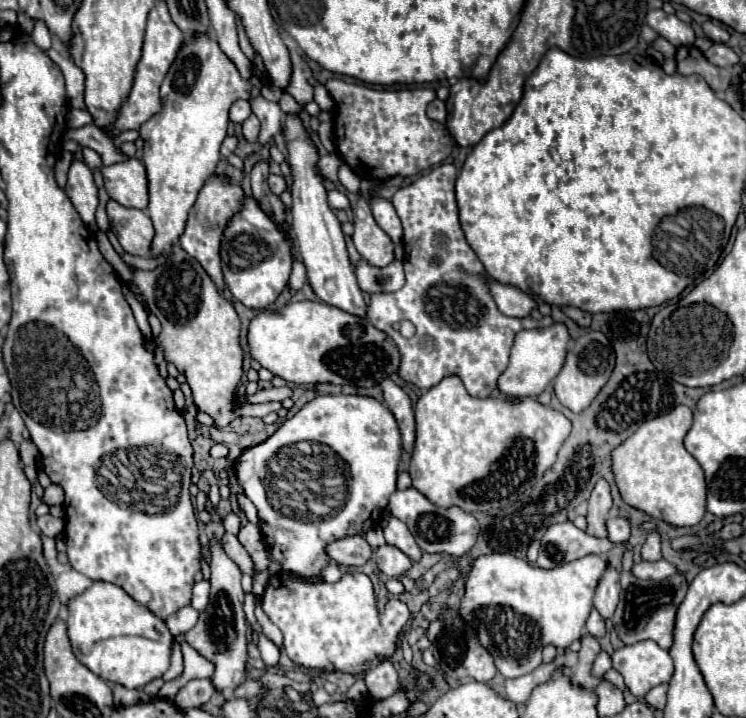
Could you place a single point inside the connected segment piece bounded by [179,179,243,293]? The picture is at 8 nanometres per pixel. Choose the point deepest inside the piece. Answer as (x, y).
(218, 200)

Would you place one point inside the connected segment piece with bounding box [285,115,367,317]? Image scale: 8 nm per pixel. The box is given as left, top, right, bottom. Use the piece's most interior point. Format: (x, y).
(321, 242)

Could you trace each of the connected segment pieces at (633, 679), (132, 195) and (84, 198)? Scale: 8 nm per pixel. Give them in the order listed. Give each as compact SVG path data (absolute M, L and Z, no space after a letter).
M639 641L635 645L625 645L613 655L613 669L617 669L627 689L643 699L653 687L667 683L673 675L673 661L665 649L655 641Z
M127 159L125 163L115 163L101 169L105 189L113 201L123 207L147 211L147 173L145 165L137 159Z
M73 159L71 167L69 167L65 193L71 199L71 203L77 209L77 213L81 215L83 223L91 231L97 231L97 223L95 223L95 209L99 205L97 185L95 185L91 169L79 159Z

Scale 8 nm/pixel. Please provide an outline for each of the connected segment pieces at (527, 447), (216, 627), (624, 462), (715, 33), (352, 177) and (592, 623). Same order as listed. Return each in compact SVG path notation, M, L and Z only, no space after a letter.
M455 375L445 377L439 385L419 397L415 405L415 419L417 439L409 467L413 487L443 509L461 507L469 513L507 507L517 499L517 495L533 487L555 463L557 451L571 431L571 423L563 413L545 407L535 399L523 399L517 403L503 397L473 399Z
M221 543L211 545L211 597L205 611L201 611L197 625L185 635L175 637L179 643L187 641L201 657L215 665L211 683L217 691L233 691L247 679L249 661L249 627L243 613L243 589L239 567L223 553Z
M677 405L671 413L645 421L623 445L611 451L613 473L623 501L671 525L697 525L706 513L707 485L703 469L685 447L683 437L691 429L693 411Z
M711 21L703 23L703 31L713 43L727 43L729 41L729 33L723 27L719 27L719 25L711 23Z
M342 164L338 170L340 183L349 192L357 193L360 190L360 177L347 164Z
M591 609L591 615L589 615L587 623L585 623L585 629L587 629L587 633L593 635L593 637L599 637L599 635L605 633L605 621L603 621L603 617L599 615L597 609Z

